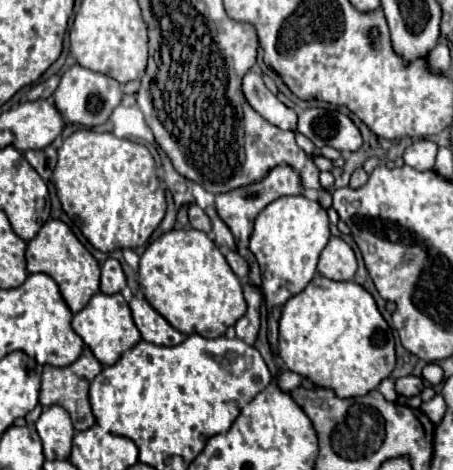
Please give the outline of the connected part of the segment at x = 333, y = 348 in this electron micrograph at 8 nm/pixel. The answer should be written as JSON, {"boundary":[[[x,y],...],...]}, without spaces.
{"boundary":[[[320,274],[284,304],[278,354],[290,372],[312,380],[320,388],[330,388],[338,398],[366,396],[396,366],[394,336],[374,298],[352,280],[334,282]]]}

